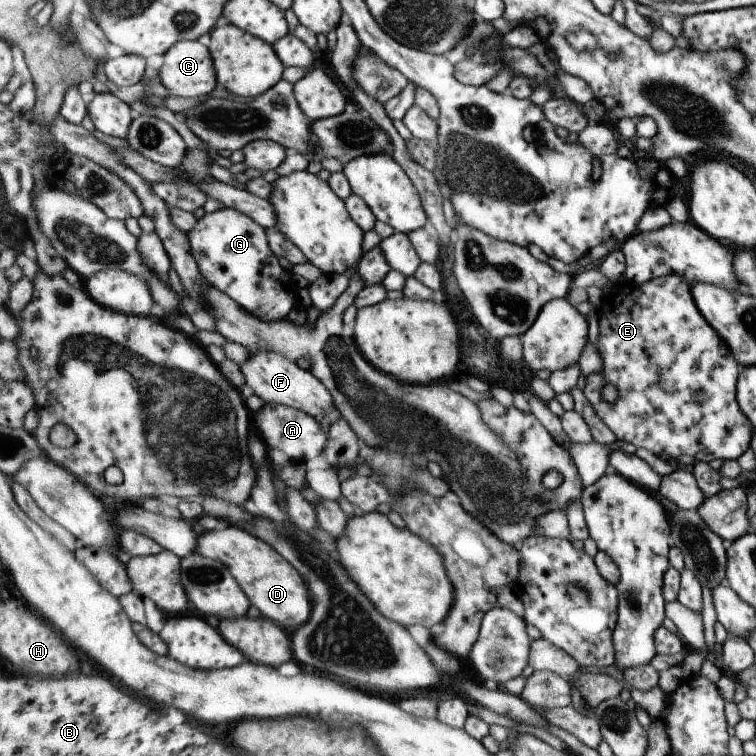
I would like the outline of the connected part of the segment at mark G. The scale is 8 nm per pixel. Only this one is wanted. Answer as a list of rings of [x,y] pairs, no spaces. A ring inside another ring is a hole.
[[[225,207],[214,212],[205,213],[199,219],[197,228],[193,228],[189,234],[189,242],[193,250],[193,256],[199,264],[201,274],[205,276],[209,285],[215,286],[225,292],[232,300],[235,300],[243,309],[247,309],[255,317],[266,322],[280,322],[286,320],[291,310],[298,306],[293,274],[283,269],[279,264],[279,258],[273,253],[268,242],[269,233],[263,229],[251,217],[238,212],[235,208]]]

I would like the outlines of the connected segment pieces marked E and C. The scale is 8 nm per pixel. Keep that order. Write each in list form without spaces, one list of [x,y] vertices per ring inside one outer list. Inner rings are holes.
[[[672,273],[671,275],[653,278],[647,283],[637,283],[627,281],[625,279],[618,280],[607,294],[604,294],[602,304],[598,307],[598,324],[599,324],[599,339],[597,350],[603,362],[602,369],[586,378],[583,392],[588,402],[593,406],[595,414],[597,414],[607,427],[617,436],[619,441],[630,443],[636,448],[644,448],[655,455],[663,454],[669,457],[692,456],[697,461],[705,463],[713,462],[713,460],[737,460],[747,448],[751,447],[752,423],[741,412],[740,405],[737,404],[737,379],[739,378],[739,364],[737,357],[729,348],[728,342],[724,340],[720,332],[709,324],[704,313],[697,307],[696,301],[691,294],[691,284],[680,275]],[[607,384],[614,385],[618,395],[615,402],[607,402],[603,398],[603,388]]]
[[[181,41],[167,51],[164,63],[159,69],[161,82],[175,96],[191,97],[211,96],[218,87],[216,66],[212,52],[205,44],[198,41]]]

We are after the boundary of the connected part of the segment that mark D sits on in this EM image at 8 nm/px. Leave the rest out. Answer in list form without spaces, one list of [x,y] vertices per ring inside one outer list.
[[[237,525],[224,530],[205,531],[200,535],[197,553],[225,564],[244,589],[261,616],[281,624],[283,628],[299,628],[311,618],[309,588],[303,576],[271,545]]]

